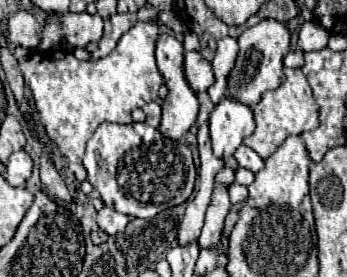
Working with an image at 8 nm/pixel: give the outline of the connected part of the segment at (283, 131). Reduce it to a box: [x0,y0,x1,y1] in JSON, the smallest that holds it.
[243,69,317,159]

